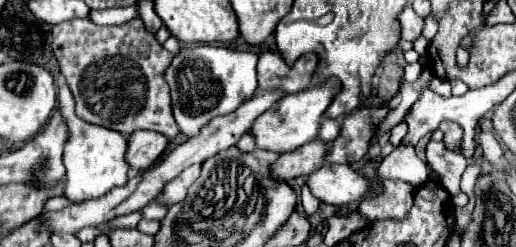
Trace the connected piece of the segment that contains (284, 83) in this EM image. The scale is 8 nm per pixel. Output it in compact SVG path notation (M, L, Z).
M263 53L257 63L259 87L257 91L283 89L285 93L297 93L311 85L315 69L319 65L317 53L301 55L293 65L289 65L277 53Z

